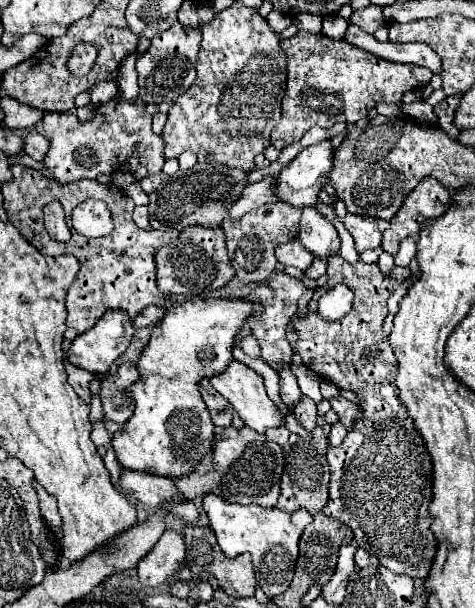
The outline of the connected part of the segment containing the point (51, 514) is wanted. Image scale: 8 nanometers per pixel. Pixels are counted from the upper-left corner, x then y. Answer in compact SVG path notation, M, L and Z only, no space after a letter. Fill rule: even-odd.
M33 479L33 483L35 483L35 491L37 491L37 495L39 495L39 501L41 501L41 515L43 515L53 527L59 527L59 525L61 525L61 517L59 517L59 513L57 513L57 501L55 501L55 497L51 497L51 495L43 489L43 485L39 485L35 479Z

